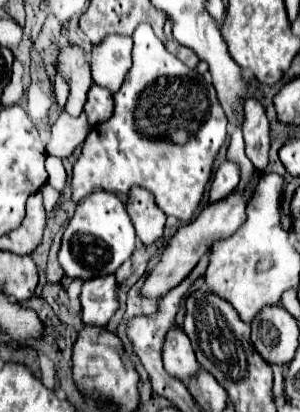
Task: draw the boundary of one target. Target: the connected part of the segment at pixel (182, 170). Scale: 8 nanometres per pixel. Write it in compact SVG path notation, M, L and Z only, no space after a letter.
M148 23L138 25L132 39L134 63L122 87L114 93L114 115L98 127L92 127L82 145L82 153L72 169L71 199L78 203L94 189L126 195L132 187L138 185L154 195L154 203L166 215L188 223L200 205L206 183L210 181L214 157L226 141L228 119L218 103L214 87L206 83L196 69L186 67L178 57L168 53Z

